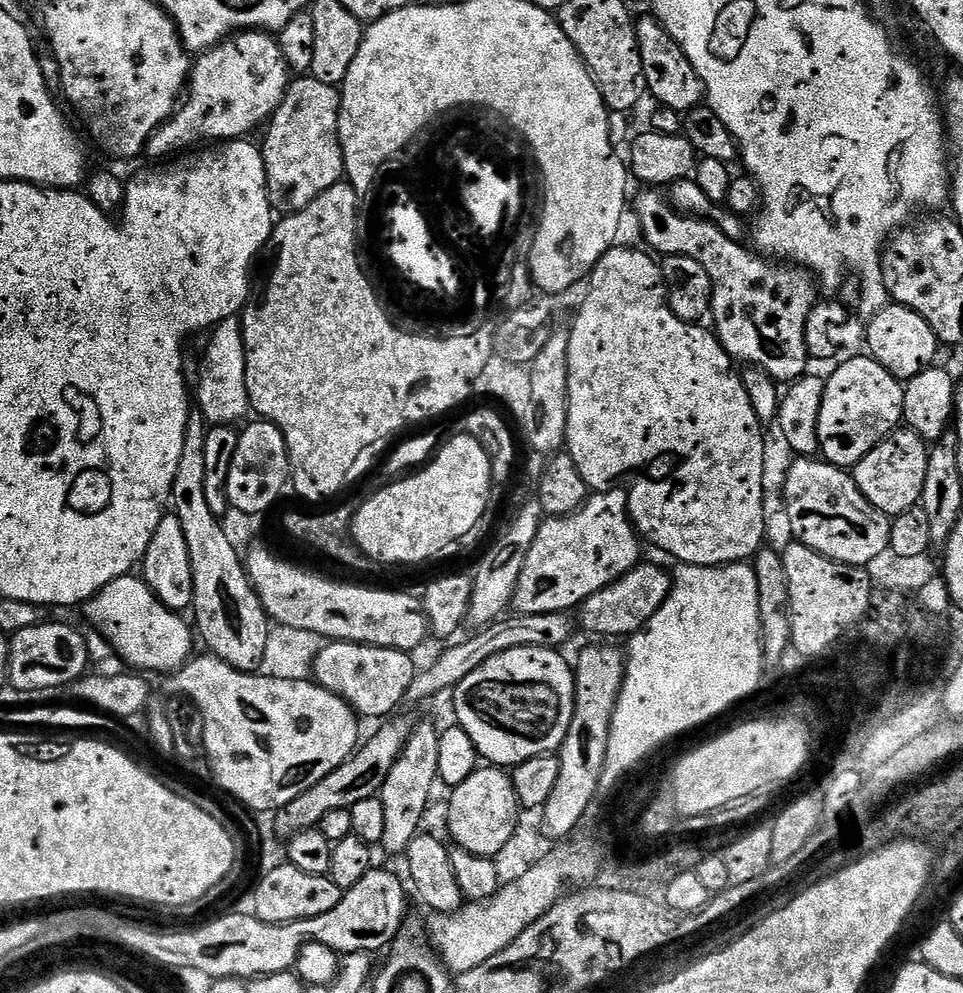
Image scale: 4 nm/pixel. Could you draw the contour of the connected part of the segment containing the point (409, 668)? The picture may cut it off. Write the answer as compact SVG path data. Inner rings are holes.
M330 642L318 654L313 662L313 673L315 683L321 684L326 690L330 690L336 696L351 706L361 717L380 716L388 718L397 711L401 703L405 703L410 682L415 678L418 668L412 665L413 657L407 652L400 652L397 648L376 648L372 644L350 644L347 642Z

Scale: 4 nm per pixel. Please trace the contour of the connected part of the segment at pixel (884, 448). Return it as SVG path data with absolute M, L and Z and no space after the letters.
M904 426L874 446L874 450L870 450L870 454L866 454L866 458L862 458L862 462L851 469L850 475L866 499L891 518L920 504L929 449L929 445L917 432Z

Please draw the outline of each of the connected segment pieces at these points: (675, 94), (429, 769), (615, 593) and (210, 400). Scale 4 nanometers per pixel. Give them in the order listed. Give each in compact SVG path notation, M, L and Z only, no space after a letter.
M647 15L636 20L636 37L638 50L642 54L642 66L648 87L647 95L653 96L657 100L657 105L679 114L687 114L693 108L701 107L705 103L706 93L702 78L698 78L694 66L690 66L690 58L686 58L682 46L674 42L674 38L664 29L663 24L655 15Z
M417 723L410 738L394 762L394 770L386 778L379 790L382 810L386 817L380 844L388 852L407 853L412 839L421 831L420 823L424 820L424 811L428 808L428 799L432 796L432 787L437 787L440 771L438 770L438 742L441 729L432 724Z
M641 562L632 568L622 578L618 578L607 588L598 590L590 598L586 598L578 609L578 624L588 632L597 632L597 637L612 638L608 636L621 636L627 638L642 630L654 614L666 602L672 589L673 577L664 568L656 564Z
M235 315L226 318L211 329L209 336L212 337L204 350L204 361L200 364L200 385L194 388L194 400L209 425L236 426L250 412L246 390L246 346L241 317Z

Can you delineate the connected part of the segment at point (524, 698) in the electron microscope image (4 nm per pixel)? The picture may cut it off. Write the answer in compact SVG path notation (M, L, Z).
M515 648L497 656L491 656L474 674L466 674L451 693L456 707L455 723L470 734L477 753L484 756L489 765L511 770L516 765L535 756L559 753L566 734L570 730L572 711L576 701L576 678L574 668L560 657L555 648Z

